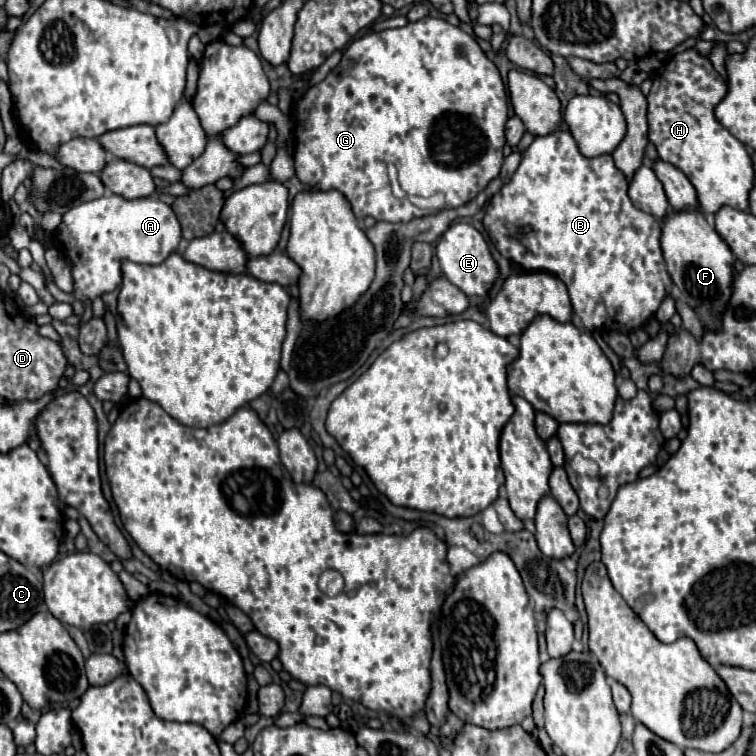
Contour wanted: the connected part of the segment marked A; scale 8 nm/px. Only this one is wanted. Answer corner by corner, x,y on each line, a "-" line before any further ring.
106,194
68,210
56,228
56,236
72,264
72,298
78,302
92,302
94,298
112,292
122,282
120,262
124,258
142,264
160,264
182,240
180,224
168,204
154,196
126,200
116,194

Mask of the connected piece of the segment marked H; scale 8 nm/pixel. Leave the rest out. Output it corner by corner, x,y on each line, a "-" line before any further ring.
696,48
676,54
662,66
654,74
648,94
648,138
664,162
674,164
688,176
696,188
700,210
706,214
716,214
722,206
746,210
748,192
754,186
752,158
746,146
714,118
714,108
724,96
724,78

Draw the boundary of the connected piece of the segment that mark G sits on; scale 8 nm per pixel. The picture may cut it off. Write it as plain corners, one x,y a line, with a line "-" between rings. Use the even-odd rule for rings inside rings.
422,18
422,20
418,20
418,22
408,22
406,26
402,26
402,28
394,28
394,30
382,30
382,32
372,32
372,34
366,34
364,38
358,38
358,40
354,40
348,48
346,48
346,52
342,54
342,60
340,60
340,64
320,82
320,84
316,84
316,86
312,86
298,102
294,102
294,106
292,106
292,116
294,116
294,120
296,120
296,152
294,152
294,162
296,162
296,176
304,182
304,184
308,184
310,188
318,188
318,190
340,190
348,200
350,200
350,204
352,204
352,208
354,208
354,214
356,214
356,218
358,220
364,220
366,216
372,216
374,220
386,220
386,222
410,222
412,218
422,218
422,216
428,216
430,213
436,213
440,210
444,210
446,208
458,208
458,206
462,206
462,204
466,204
468,200
472,200
476,194
480,194
486,186
488,186
488,182
492,180
492,178
496,178
498,174
500,174
500,168
502,168
502,162
504,162
504,144
506,144
506,138
504,138
504,124
506,124
506,120
508,120
508,98
506,98
506,90
504,90
504,82
502,82
502,78
500,78
500,72
498,72
498,68
494,66
494,62
492,60
488,60
486,58
486,54
482,52
482,48
478,46
478,42
470,36
470,34
466,34
464,30
460,30
458,26
452,26
452,24
448,24
446,20
442,20
442,18
-
458,46
464,46
466,48
466,56
458,56
-
388,162
390,164
394,164
396,166
396,176
398,176
398,184
400,184
400,188
404,190
404,196
402,198
396,198
394,194
392,194
392,190
390,190
390,176
388,176
-
432,194
440,194
442,196
442,200
444,200
444,208
440,208
440,210
436,210
436,208
420,208
420,206
414,206
410,200
408,200
408,196
432,196

